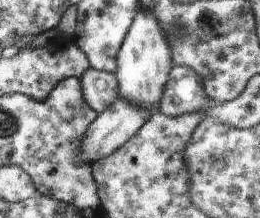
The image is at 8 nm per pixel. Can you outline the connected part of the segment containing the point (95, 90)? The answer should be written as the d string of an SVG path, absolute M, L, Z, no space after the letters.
M91 67L83 73L83 96L87 104L99 115L119 97L119 83L115 74Z

